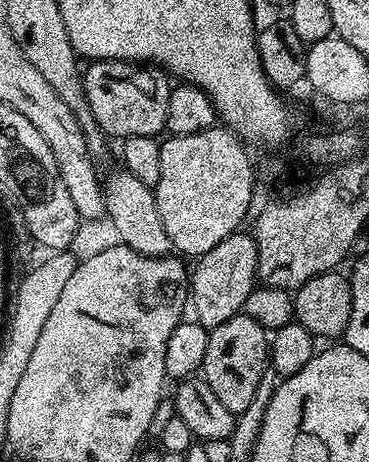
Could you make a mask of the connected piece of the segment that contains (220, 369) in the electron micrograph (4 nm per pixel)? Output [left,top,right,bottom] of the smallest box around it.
[201,315,269,414]

